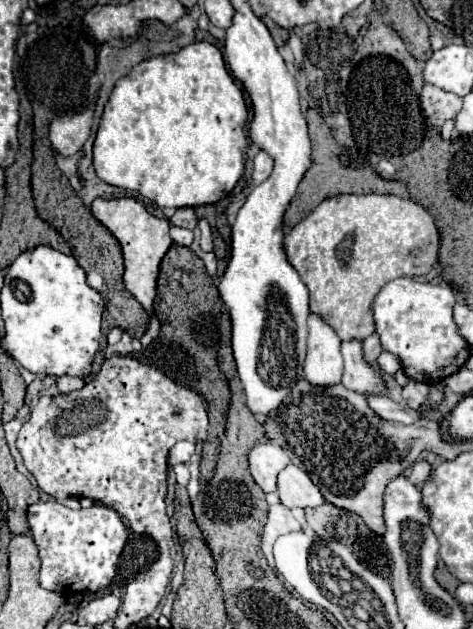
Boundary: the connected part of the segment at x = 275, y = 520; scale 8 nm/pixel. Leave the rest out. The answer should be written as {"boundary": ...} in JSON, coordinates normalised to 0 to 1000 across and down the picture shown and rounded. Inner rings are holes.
{"boundary":[[[575,800],[571,803],[571,816],[567,816],[567,828],[558,835],[558,847],[554,847],[554,876],[571,895],[571,901],[581,908],[584,914],[596,919],[600,917],[588,911],[584,905],[584,889],[577,886],[577,866],[584,866],[584,860],[592,854],[605,854],[613,847],[630,847],[630,844],[647,844],[647,847],[664,847],[668,854],[677,854],[655,838],[651,841],[638,839],[638,814],[645,816],[645,809],[619,808],[617,812],[634,814],[636,820],[617,819],[617,812],[605,812],[600,806],[592,806],[588,800]]]}

